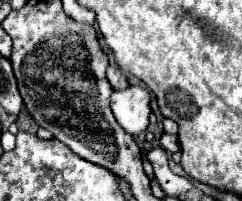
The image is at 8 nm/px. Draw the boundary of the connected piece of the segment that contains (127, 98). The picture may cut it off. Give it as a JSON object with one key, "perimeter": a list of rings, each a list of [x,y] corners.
{"perimeter":[[[129,86],[125,90],[117,90],[111,96],[111,110],[117,122],[131,136],[145,134],[149,128],[151,116],[151,94],[143,86]]]}

